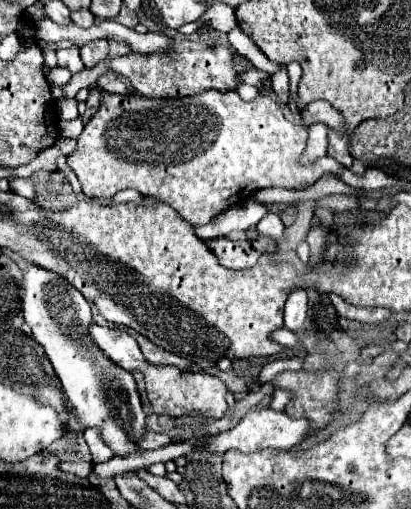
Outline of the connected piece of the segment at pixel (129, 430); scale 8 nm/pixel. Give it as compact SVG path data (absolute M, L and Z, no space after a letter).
M26 263L24 269L24 295L22 315L32 327L34 339L44 347L70 403L74 405L78 419L84 427L100 427L102 439L112 447L116 455L128 455L140 451L134 441L146 431L146 413L140 403L138 387L132 373L112 365L100 349L88 337L88 325L92 323L90 303L74 289L64 277L54 271L42 269L34 263Z

